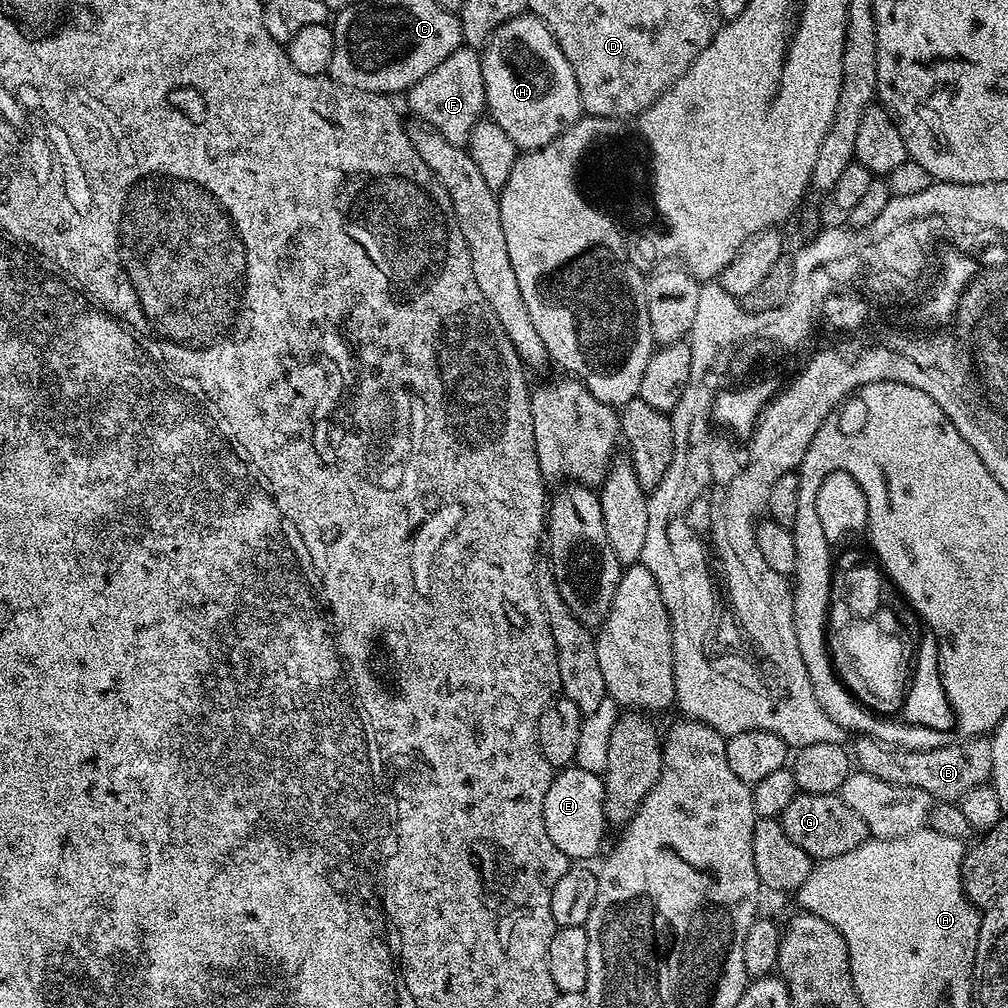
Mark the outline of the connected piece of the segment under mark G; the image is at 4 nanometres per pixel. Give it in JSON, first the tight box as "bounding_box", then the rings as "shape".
{"bounding_box":[778,794,870,862],"shape":[[[798,794],[778,819],[786,838],[790,838],[794,846],[806,850],[806,854],[816,862],[838,858],[838,854],[846,854],[870,838],[866,822],[862,822],[846,802],[842,802],[839,794]]]}

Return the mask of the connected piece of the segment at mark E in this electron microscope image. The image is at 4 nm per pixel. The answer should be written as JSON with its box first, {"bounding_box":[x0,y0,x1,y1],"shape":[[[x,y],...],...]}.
{"bounding_box":[544,766,604,862],"shape":[[[569,766],[557,771],[550,782],[550,790],[546,790],[546,802],[544,803],[544,817],[546,818],[546,834],[550,834],[550,842],[566,854],[569,861],[588,862],[588,859],[604,844],[604,782],[599,775],[577,766]]]}

